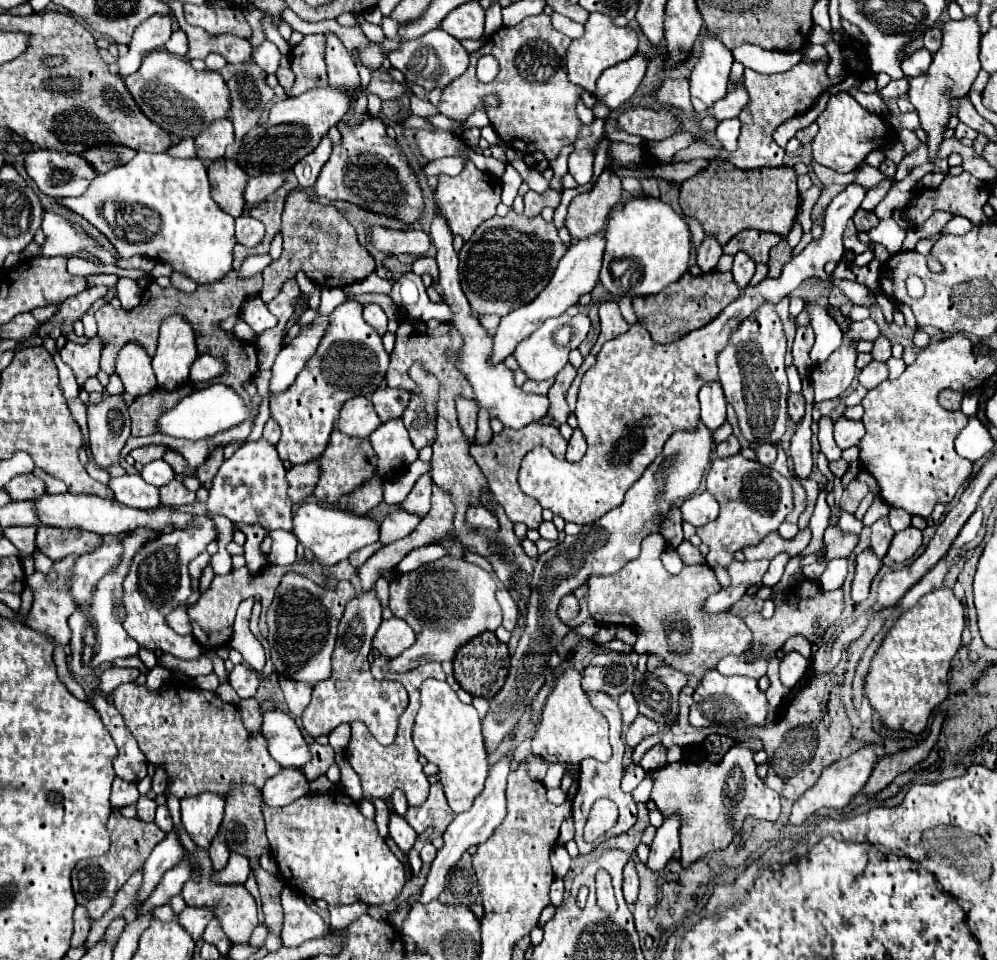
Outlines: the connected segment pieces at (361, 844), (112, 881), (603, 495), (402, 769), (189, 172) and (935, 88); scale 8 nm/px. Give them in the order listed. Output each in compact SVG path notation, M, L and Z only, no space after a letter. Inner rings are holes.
M337 792L335 796L319 794L313 798L299 798L283 808L263 806L263 816L265 816L271 852L279 864L279 874L283 876L287 886L293 886L303 894L313 896L315 900L321 898L327 904L363 902L369 906L389 904L403 890L405 884L403 864L387 848L385 840L379 838L375 822L367 820L359 812L357 804L345 792Z
M111 812L107 830L111 834L109 852L99 858L93 858L93 860L81 860L73 868L73 874L71 874L75 900L77 900L77 904L87 908L91 922L97 922L103 918L103 914L111 908L111 902L113 902L113 896L117 894L117 890L129 880L129 874L133 874L133 870L139 870L143 866L145 858L157 846L157 842L161 842L165 838L165 832L159 830L159 826L141 822L137 818L123 818L117 812Z
M847 184L827 206L825 234L821 240L811 242L799 256L793 256L779 278L765 278L757 286L747 286L739 298L729 304L707 326L693 330L669 344L655 344L641 324L633 324L625 334L605 342L597 354L597 362L585 372L575 416L581 432L587 438L587 452L579 462L559 460L545 448L533 448L521 462L519 486L525 494L533 496L543 508L561 516L565 522L587 524L601 518L613 506L623 502L625 492L633 486L645 468L663 450L663 444L677 430L695 428L699 418L697 392L705 382L717 380L717 354L729 340L729 330L757 306L757 302L779 302L791 294L805 278L819 276L837 286L855 305L871 306L869 289L850 280L834 279L825 274L823 266L829 260L839 262L845 248L841 242L847 220L859 210L867 188L861 184Z
M425 662L407 672L391 672L391 680L401 682L405 686L405 690L409 692L409 706L405 708L405 712L399 718L399 728L397 728L397 736L395 736L393 744L383 746L373 738L369 728L365 728L361 722L351 724L351 742L345 750L345 758L351 764L351 768L359 774L363 794L369 798L387 798L393 794L395 788L401 788L407 796L409 806L419 806L421 802L425 802L425 798L429 794L429 780L423 772L423 764L419 762L419 752L415 750L415 746L411 742L411 726L413 726L413 718L415 718L415 712L419 706L419 686L425 678L445 680L445 672L443 672L441 664Z
M137 152L131 162L115 166L109 172L97 176L93 180L93 186L89 186L83 196L61 198L59 202L69 210L81 214L97 230L101 230L121 258L141 254L157 262L169 262L175 272L189 276L197 284L219 282L231 270L231 252L235 246L233 216L225 214L213 202L211 186L207 180L207 166L199 158L175 158L165 152ZM105 202L149 206L159 214L161 226L153 234L153 238L145 242L127 242L127 238L121 238L117 230L111 228L103 218L101 210Z
M965 16L963 20L949 20L943 26L943 44L941 48L933 54L933 62L927 70L927 76L915 76L915 78L907 78L909 82L909 100L915 106L919 118L921 118L921 126L925 128L925 132L929 134L929 152L931 152L931 160L937 154L937 148L943 140L943 130L945 124L949 120L949 106L951 106L951 98L945 96L945 90L951 88L951 96L961 96L969 92L969 86L973 84L975 76L981 70L979 64L979 46L981 46L981 28L979 28L979 20L977 16Z

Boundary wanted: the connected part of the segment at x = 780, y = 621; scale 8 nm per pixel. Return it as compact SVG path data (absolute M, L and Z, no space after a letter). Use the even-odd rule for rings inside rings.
M801 580L793 592L787 594L787 600L783 606L775 608L775 614L773 618L761 618L761 614L757 612L751 612L747 614L745 622L747 626L753 630L753 646L741 654L741 656L735 656L735 654L729 654L725 658L721 658L717 662L717 670L723 674L723 676L749 676L749 678L755 678L759 680L761 676L765 676L765 670L767 670L767 662L769 658L775 656L775 652L779 648L783 648L785 640L791 638L793 634L803 634L809 638L809 642L817 642L823 632L827 630L829 624L833 624L835 620L839 620L841 616L841 610L843 610L843 592L841 590L835 590L835 592L825 592L821 590L819 586L815 588L815 580ZM815 622L819 622L819 626L815 626Z

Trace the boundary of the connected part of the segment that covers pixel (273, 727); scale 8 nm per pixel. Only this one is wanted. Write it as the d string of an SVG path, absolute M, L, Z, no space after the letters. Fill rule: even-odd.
M267 710L263 712L263 726L261 734L267 740L269 754L283 766L283 768L303 768L311 760L309 746L301 736L301 730L281 710Z

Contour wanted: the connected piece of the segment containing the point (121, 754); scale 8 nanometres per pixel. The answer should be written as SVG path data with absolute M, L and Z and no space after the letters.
M95 694L95 710L99 712L105 728L111 732L117 744L117 758L113 760L113 770L125 782L141 782L147 776L147 760L139 750L139 744L131 730L125 726L125 720L113 704L103 696Z

